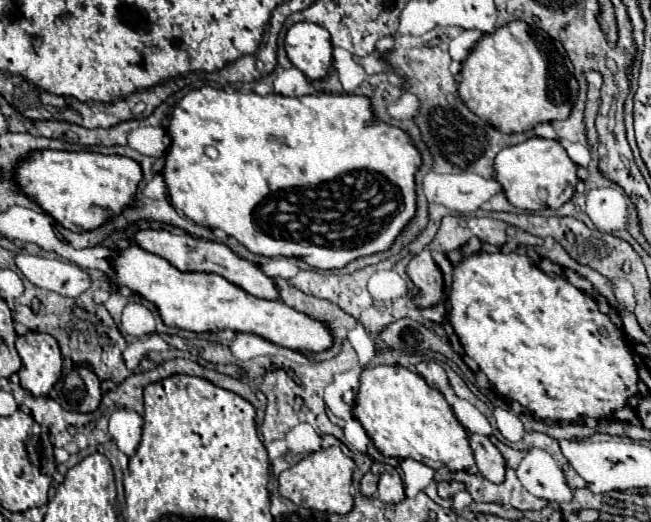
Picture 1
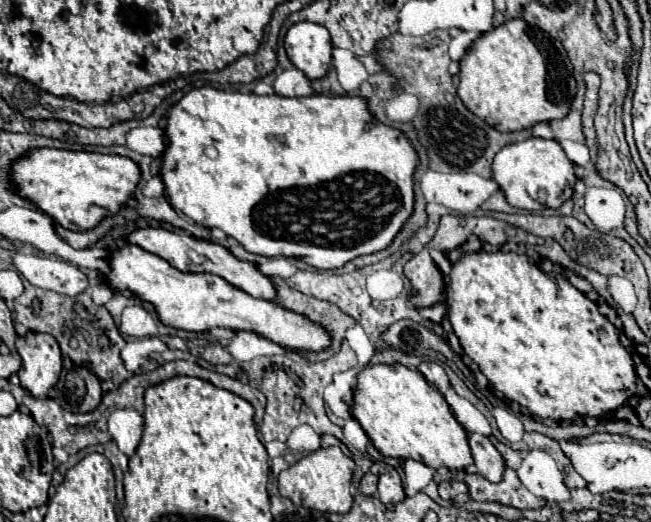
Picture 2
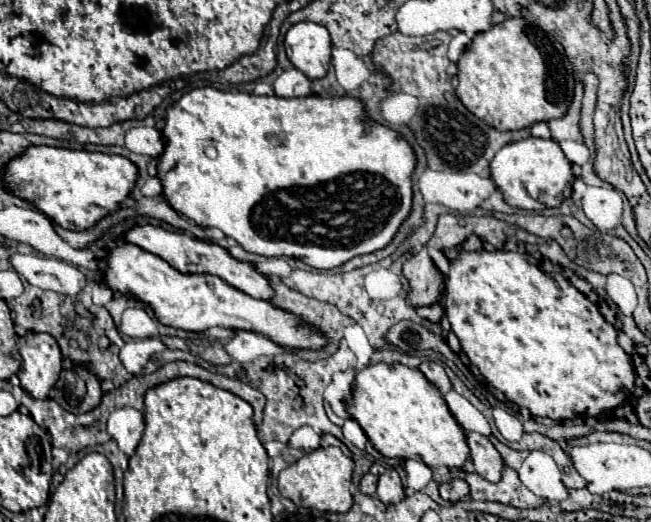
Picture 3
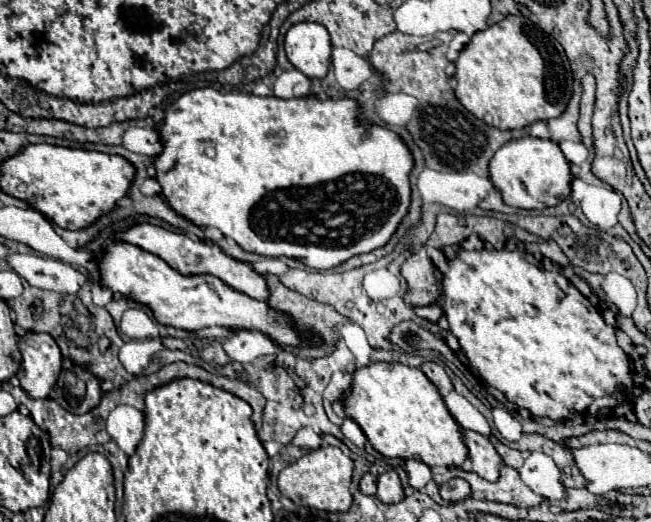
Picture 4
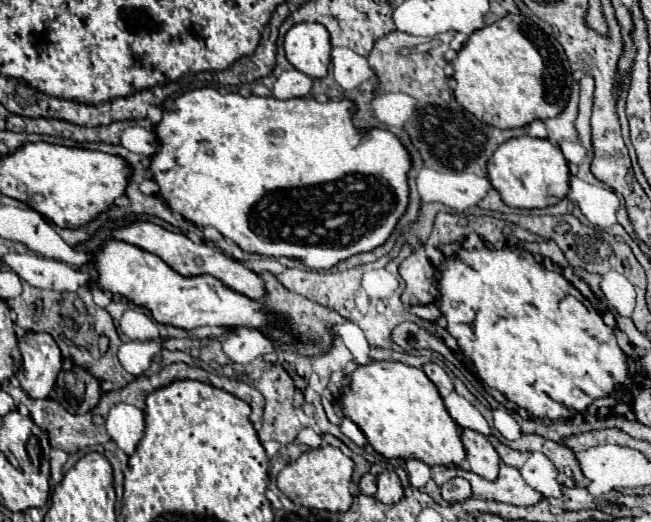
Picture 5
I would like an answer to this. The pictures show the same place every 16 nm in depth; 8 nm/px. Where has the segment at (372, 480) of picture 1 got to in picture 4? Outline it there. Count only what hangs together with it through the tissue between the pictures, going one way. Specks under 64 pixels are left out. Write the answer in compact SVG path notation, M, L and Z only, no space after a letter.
M370 472L364 474L362 480L360 480L360 492L368 494L368 496L374 496L376 494L376 476L372 476Z

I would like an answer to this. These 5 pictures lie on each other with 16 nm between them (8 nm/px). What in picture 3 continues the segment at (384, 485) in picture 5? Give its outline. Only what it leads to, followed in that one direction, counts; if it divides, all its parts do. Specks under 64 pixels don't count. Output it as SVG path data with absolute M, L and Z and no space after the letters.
M394 468L386 470L384 474L380 474L376 496L384 504L396 504L396 502L404 500L404 488L402 488L400 476L398 476L398 472Z

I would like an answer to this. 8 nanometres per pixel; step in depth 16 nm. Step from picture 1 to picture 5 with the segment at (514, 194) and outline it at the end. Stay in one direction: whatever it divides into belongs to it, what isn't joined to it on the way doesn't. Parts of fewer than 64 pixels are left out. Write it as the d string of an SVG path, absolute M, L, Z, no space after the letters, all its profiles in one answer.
M532 136L510 138L500 144L490 156L488 180L494 190L498 190L504 204L512 208L546 208L566 198L568 194L568 166L558 146L550 140L540 140Z

